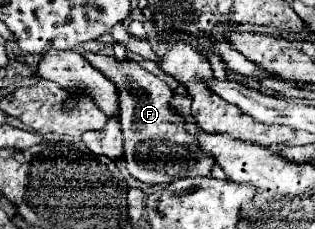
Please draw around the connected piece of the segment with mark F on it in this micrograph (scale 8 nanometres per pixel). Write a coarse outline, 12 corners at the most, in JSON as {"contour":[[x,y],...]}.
{"contour":[[84,57],[120,89],[132,177],[168,185],[210,175],[170,111],[172,91],[134,61]]}

